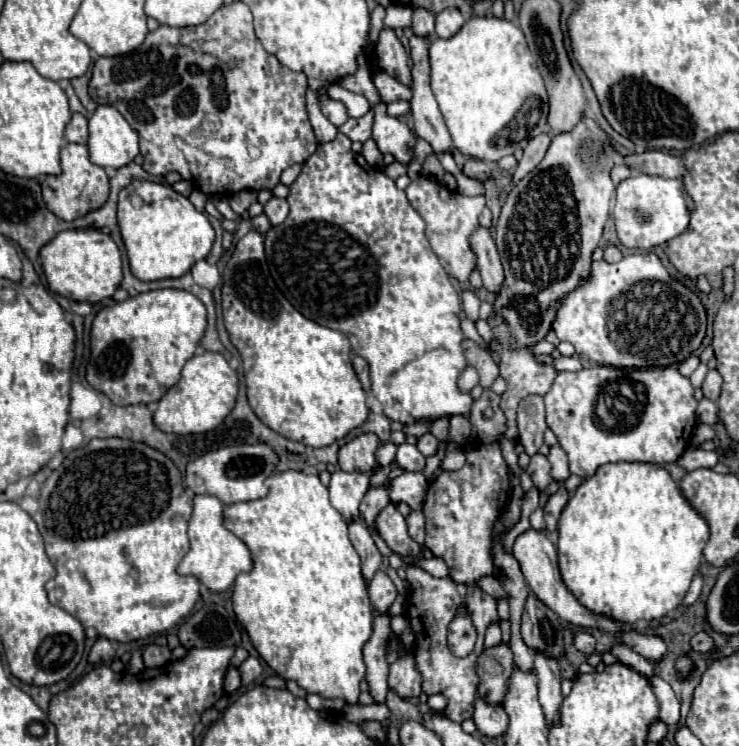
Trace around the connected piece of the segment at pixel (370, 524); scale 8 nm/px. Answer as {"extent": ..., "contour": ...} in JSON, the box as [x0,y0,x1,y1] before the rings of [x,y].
{"extent":[359,488,389,528],"contour":[[[369,488],[369,492],[365,494],[361,506],[359,506],[359,516],[361,520],[367,524],[367,528],[375,528],[375,520],[379,516],[379,512],[389,504],[389,494],[387,490],[381,488]]]}

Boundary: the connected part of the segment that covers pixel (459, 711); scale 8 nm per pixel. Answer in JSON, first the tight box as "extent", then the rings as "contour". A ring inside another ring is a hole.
{"extent":[407,564,501,722],"contour":[[[409,564],[407,566],[407,582],[409,582],[409,600],[407,600],[407,618],[411,622],[411,628],[415,632],[415,660],[419,664],[419,672],[423,676],[423,692],[425,694],[443,694],[447,698],[447,708],[445,708],[445,714],[449,720],[455,720],[455,722],[463,722],[467,718],[471,718],[473,714],[473,700],[477,696],[477,684],[479,684],[479,674],[475,670],[475,664],[479,660],[479,656],[483,654],[483,638],[485,638],[485,632],[491,624],[495,622],[501,622],[499,616],[497,616],[497,600],[489,596],[478,587],[467,587],[465,584],[455,584],[449,576],[447,578],[435,578],[431,576],[429,572],[425,572],[423,568],[419,566],[413,566]],[[459,605],[465,605],[467,608],[473,624],[477,630],[477,644],[475,644],[475,650],[465,656],[465,658],[457,658],[449,652],[447,648],[447,626],[449,622],[453,620],[453,616],[457,614],[457,608]]]}

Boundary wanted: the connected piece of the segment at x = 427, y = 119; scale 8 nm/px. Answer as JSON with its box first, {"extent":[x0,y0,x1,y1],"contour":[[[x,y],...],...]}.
{"extent":[409,36,453,154],"contour":[[[411,36],[409,38],[409,46],[411,46],[411,60],[413,60],[413,98],[411,98],[411,112],[413,112],[413,118],[415,118],[415,132],[419,138],[427,140],[435,154],[437,152],[451,152],[453,150],[453,142],[451,142],[451,136],[449,136],[449,130],[445,126],[445,120],[443,120],[443,114],[439,110],[439,104],[431,92],[431,86],[429,86],[429,76],[431,76],[431,64],[429,64],[429,44],[431,44],[431,38],[429,36]]]}

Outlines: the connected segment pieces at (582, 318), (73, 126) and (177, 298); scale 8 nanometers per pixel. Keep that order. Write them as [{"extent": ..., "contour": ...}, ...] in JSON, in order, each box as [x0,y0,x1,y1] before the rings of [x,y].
[{"extent":[553,254,707,368],"contour":[[[631,254],[609,264],[593,262],[589,278],[567,292],[555,310],[553,332],[575,346],[579,358],[615,368],[681,364],[703,342],[707,312],[701,298],[675,280],[657,254]]]},{"extent":[65,114,89,144],"contour":[[[83,114],[71,116],[71,122],[67,124],[67,130],[65,130],[65,140],[77,142],[77,144],[87,144],[89,128],[87,128],[87,118]]]},{"extent":[87,290,207,406],"contour":[[[151,290],[119,302],[113,308],[103,308],[97,312],[91,328],[91,360],[87,364],[87,382],[119,406],[157,402],[171,386],[179,382],[185,362],[195,356],[195,348],[205,336],[205,328],[207,308],[187,290]]]}]

